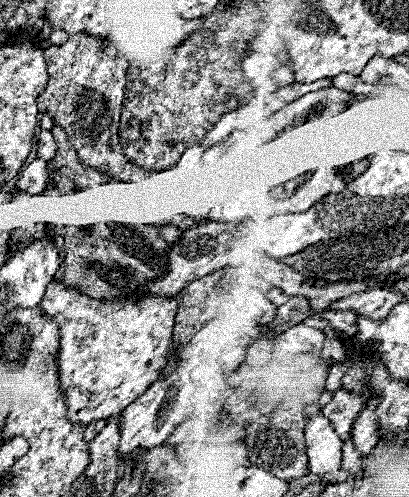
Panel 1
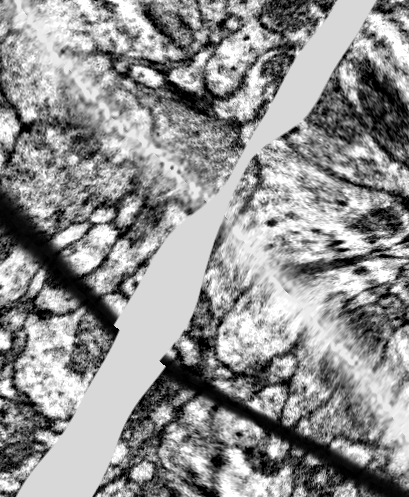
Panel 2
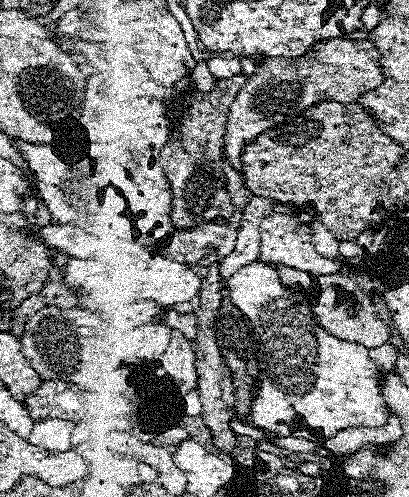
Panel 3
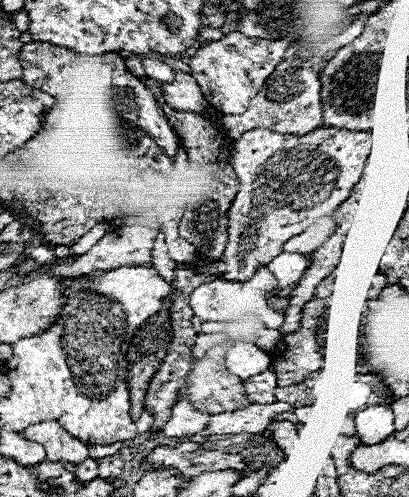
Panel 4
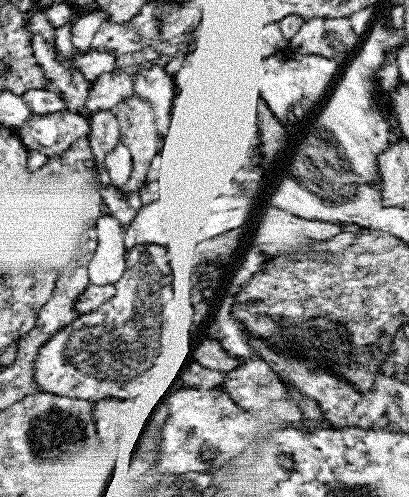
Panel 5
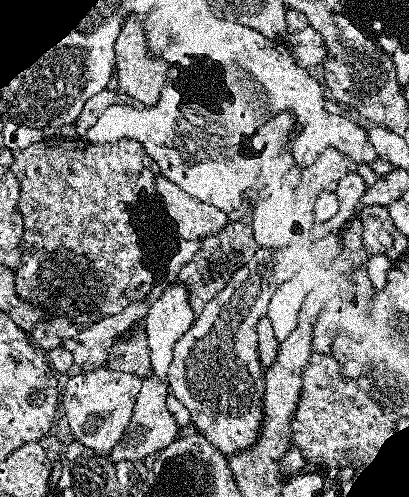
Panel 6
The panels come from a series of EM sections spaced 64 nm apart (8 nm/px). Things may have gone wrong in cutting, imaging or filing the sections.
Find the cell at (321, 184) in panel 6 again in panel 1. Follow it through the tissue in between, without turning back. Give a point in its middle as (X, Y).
(376, 304)

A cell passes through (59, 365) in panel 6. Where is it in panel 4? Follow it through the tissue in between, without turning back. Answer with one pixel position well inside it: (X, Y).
(162, 72)

